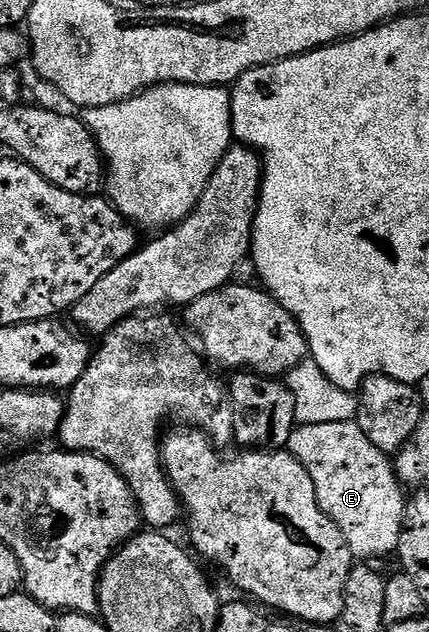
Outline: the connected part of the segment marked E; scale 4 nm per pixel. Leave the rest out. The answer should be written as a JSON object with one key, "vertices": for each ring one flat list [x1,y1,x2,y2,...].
{"vertices":[[356,421,297,425,289,437,287,449,307,468,308,475,315,485,319,506,343,532,354,559,361,562,375,562,377,558,396,553,399,536,402,535,402,528,405,526,407,496,403,494,405,492,403,484,397,478,396,467,388,453,373,445]]}

